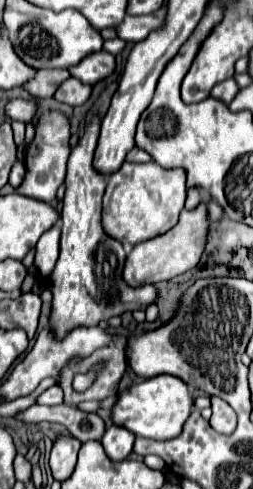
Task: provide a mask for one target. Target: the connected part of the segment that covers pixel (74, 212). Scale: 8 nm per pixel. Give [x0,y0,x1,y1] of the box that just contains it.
[47,115,157,337]

